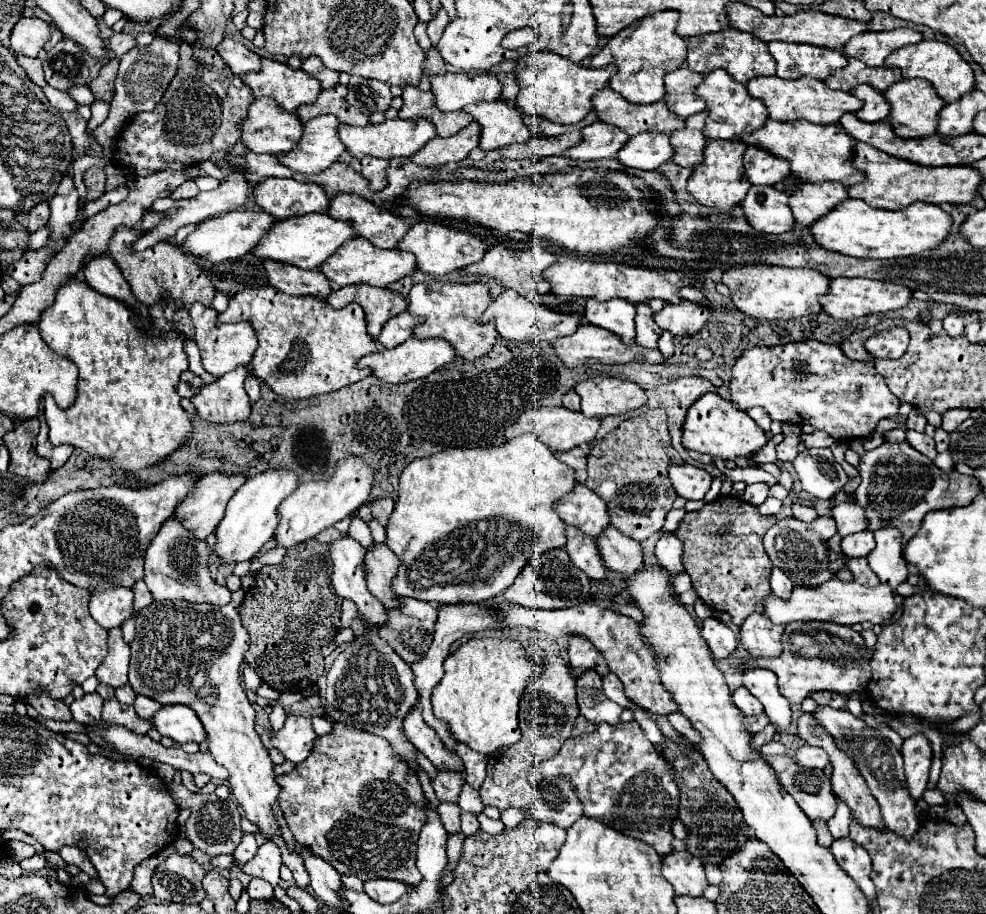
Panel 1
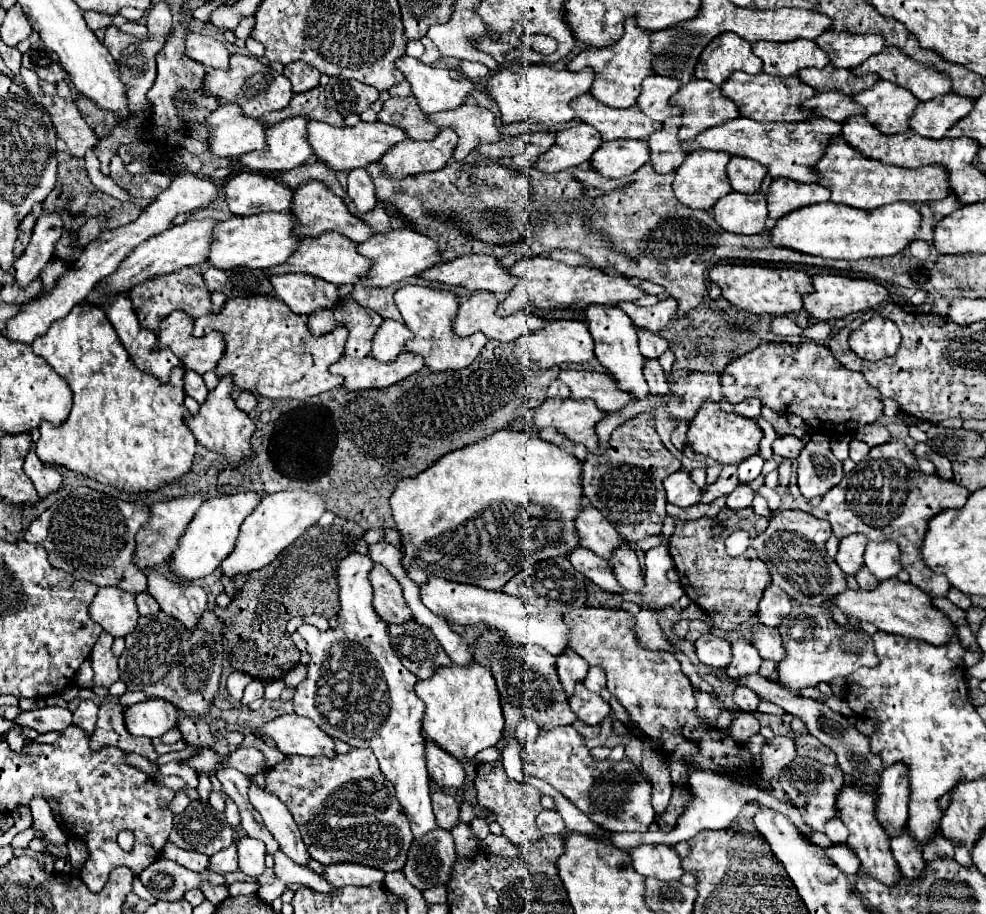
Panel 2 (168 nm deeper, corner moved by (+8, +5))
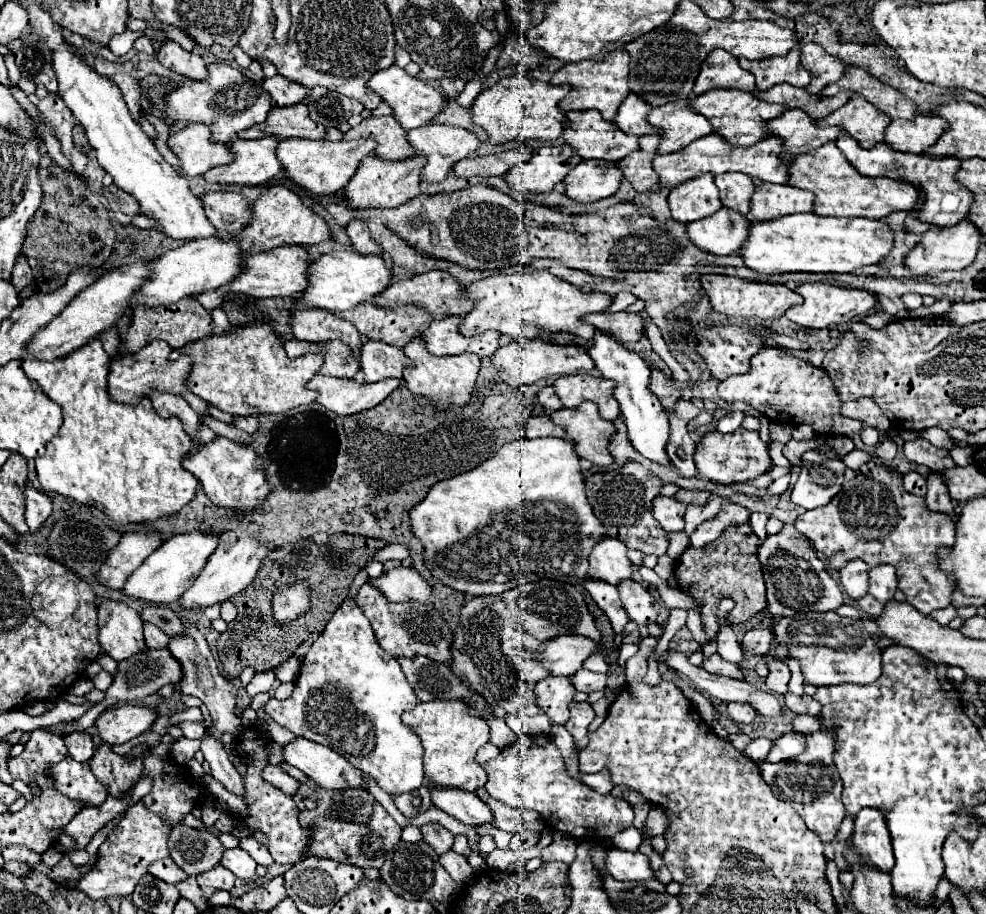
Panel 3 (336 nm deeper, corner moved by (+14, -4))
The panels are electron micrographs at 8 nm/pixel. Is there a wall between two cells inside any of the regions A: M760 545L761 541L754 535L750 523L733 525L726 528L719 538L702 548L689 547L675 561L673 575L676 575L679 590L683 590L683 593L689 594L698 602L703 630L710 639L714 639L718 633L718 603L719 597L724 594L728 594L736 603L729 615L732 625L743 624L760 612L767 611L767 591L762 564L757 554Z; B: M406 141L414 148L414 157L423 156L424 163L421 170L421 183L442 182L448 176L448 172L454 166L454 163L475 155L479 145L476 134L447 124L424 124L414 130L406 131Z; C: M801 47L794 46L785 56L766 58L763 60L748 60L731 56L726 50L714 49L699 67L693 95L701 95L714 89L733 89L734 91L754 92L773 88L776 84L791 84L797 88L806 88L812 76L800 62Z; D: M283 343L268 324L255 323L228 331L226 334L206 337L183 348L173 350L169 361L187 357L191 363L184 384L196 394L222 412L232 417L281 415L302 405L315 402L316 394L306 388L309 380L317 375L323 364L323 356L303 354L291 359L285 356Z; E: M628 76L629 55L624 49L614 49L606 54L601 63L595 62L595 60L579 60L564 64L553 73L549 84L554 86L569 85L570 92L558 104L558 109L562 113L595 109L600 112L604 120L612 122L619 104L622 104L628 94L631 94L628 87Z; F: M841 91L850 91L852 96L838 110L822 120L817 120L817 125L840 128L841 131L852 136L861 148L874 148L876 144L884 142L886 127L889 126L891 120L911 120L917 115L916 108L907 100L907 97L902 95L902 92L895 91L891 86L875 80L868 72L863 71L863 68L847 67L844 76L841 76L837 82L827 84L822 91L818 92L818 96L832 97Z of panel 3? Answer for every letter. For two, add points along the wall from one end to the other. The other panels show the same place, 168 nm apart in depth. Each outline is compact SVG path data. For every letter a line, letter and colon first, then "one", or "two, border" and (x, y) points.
A: one
B: one
C: two, border (739, 58), (737, 62), (753, 76), (756, 88)
D: one
E: one
F: two, border (852, 93), (858, 93), (891, 119)

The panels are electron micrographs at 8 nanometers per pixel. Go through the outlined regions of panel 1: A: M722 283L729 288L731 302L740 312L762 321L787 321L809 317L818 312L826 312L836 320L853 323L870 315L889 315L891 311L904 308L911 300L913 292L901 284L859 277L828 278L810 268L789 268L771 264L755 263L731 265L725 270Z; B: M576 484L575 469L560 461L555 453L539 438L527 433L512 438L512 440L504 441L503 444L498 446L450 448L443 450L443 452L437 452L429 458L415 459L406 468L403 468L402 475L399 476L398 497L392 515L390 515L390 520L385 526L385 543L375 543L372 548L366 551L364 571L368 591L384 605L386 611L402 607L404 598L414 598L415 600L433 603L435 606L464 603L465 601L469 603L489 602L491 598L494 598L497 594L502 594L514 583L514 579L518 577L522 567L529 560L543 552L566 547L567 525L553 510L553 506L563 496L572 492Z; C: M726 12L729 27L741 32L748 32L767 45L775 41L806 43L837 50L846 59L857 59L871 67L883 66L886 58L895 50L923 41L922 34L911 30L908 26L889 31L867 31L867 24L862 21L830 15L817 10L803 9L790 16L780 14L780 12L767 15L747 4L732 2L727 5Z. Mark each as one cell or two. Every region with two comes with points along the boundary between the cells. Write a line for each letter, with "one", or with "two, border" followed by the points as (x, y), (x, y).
A: two, border (831, 279), (827, 292), (818, 298), (822, 310)
B: two, border (385, 542), (400, 562), (390, 587), (402, 599)
C: two, border (866, 31), (864, 30), (854, 35), (841, 48), (841, 51)

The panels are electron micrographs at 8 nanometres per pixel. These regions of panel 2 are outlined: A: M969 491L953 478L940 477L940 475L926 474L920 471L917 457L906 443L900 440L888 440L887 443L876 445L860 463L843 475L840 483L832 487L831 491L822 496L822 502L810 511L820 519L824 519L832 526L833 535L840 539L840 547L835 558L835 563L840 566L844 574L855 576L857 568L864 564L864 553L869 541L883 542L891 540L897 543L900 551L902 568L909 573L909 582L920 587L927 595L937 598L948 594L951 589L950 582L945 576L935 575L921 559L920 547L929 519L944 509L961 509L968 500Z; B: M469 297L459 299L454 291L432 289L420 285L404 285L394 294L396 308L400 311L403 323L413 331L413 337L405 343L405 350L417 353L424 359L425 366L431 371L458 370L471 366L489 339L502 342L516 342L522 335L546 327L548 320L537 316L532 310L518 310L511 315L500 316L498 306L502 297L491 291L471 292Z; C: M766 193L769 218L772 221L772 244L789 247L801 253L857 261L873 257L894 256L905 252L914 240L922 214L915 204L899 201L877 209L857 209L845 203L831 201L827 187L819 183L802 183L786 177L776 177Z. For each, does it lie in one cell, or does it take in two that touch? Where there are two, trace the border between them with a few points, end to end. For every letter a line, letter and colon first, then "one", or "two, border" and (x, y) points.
A: two, border (841, 540), (845, 535), (853, 533), (862, 533), (869, 540)
B: two, border (460, 299), (455, 319), (452, 322), (452, 328), (462, 336), (480, 331), (488, 339)
C: two, border (830, 200), (800, 206), (773, 222)

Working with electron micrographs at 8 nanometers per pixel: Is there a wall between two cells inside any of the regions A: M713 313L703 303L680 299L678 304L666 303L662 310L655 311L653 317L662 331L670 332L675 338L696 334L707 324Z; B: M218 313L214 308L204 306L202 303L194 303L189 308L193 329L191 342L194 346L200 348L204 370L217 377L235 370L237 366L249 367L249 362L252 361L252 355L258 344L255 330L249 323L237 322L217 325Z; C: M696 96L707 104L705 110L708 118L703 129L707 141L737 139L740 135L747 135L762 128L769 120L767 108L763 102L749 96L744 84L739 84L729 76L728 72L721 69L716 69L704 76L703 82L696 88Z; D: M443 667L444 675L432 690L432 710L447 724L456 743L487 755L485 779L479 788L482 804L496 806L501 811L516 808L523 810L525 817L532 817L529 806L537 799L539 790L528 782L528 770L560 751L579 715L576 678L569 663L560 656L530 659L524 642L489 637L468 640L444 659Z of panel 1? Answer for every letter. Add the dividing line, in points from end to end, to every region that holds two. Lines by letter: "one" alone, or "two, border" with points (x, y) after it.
A: one
B: one
C: one
D: two, border (530, 660), (538, 665), (539, 670), (527, 682), (518, 702), (520, 737), (487, 755)

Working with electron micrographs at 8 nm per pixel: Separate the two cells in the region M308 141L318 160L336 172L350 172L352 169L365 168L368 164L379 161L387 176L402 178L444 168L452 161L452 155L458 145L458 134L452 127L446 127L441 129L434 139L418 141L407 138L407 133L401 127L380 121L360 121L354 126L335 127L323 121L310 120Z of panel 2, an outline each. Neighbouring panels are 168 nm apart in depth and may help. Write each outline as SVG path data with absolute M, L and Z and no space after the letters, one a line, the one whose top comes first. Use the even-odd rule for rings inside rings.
M310 120L308 125L308 141L319 161L336 172L352 171L356 168L365 168L368 164L379 161L389 149L407 138L407 133L386 123L360 121L354 126L335 127L323 121Z
M452 127L441 129L440 134L429 141L406 138L389 149L379 160L385 174L402 178L427 171L442 169L452 161L458 145L458 134Z

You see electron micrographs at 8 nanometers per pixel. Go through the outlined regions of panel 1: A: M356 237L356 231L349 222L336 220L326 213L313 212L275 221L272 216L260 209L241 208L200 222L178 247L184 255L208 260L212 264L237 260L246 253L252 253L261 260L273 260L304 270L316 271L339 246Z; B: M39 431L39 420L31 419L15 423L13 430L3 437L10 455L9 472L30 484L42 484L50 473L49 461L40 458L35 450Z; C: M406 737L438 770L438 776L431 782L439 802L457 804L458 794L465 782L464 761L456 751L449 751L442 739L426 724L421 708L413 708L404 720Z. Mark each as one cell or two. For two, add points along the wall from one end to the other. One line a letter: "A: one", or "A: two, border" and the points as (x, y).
A: two, border (275, 221), (251, 249), (251, 252)
B: one
C: two, border (438, 771), (442, 768), (464, 775)

